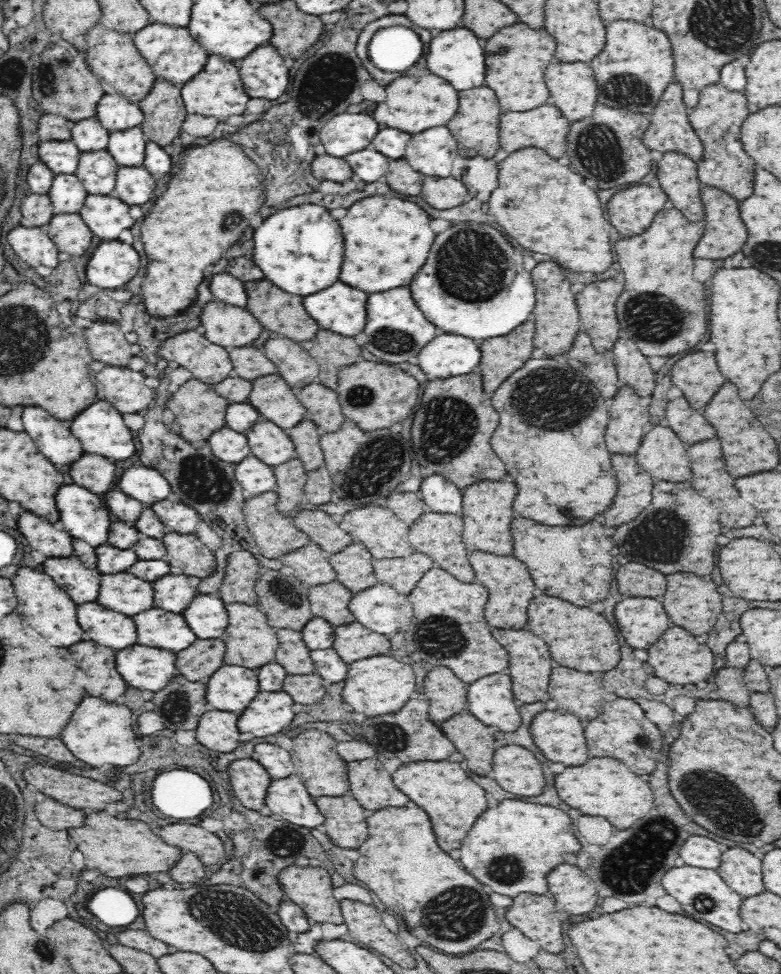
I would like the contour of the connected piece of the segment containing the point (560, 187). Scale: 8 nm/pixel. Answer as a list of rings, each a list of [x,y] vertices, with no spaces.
[[[526,147],[515,150],[498,164],[500,178],[488,206],[488,214],[496,218],[502,230],[530,252],[548,254],[560,266],[572,272],[608,270],[614,262],[606,216],[596,192],[586,186],[584,178],[550,158],[546,150]]]

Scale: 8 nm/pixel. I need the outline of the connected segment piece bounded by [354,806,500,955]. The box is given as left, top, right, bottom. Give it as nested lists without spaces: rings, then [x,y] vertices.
[[[390,806],[390,808],[378,810],[374,816],[368,818],[368,830],[370,830],[368,840],[364,842],[364,846],[358,848],[360,858],[354,868],[354,876],[380,896],[380,900],[390,908],[388,912],[400,914],[407,929],[414,936],[444,953],[465,955],[500,930],[500,924],[494,918],[494,905],[490,904],[490,896],[486,888],[472,874],[468,876],[468,872],[460,866],[460,862],[450,858],[438,846],[434,824],[422,808]]]

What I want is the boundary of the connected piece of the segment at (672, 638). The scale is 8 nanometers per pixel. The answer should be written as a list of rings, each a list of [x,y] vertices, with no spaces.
[[[670,628],[664,632],[664,636],[648,650],[648,662],[656,670],[656,676],[662,678],[669,684],[681,684],[686,687],[692,687],[700,680],[707,680],[714,672],[714,654],[710,652],[711,648],[706,644],[698,644],[696,636],[692,636],[684,628]]]

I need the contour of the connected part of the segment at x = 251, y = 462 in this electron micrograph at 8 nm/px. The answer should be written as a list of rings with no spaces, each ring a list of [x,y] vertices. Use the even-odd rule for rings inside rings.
[[[256,455],[247,456],[237,463],[235,477],[250,496],[274,491],[277,483],[272,467],[262,462]]]

